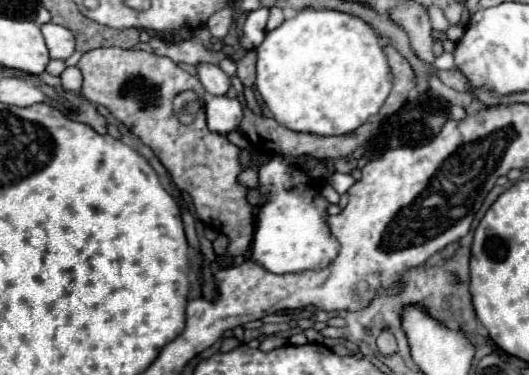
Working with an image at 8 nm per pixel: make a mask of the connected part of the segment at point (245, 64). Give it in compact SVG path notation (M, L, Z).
M250 50L250 52L248 52L244 58L240 58L236 64L238 64L238 72L236 72L238 78L242 78L242 80L254 78L254 66L256 66L256 54L254 54L254 50Z

